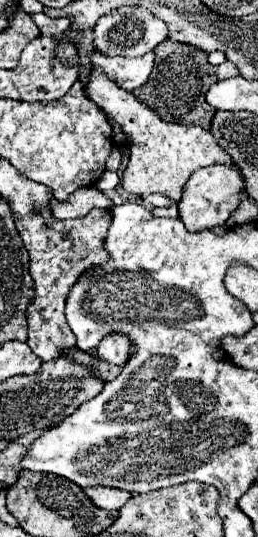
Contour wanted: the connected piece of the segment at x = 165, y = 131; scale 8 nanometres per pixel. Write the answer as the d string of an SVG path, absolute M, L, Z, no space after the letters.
M90 72L86 96L96 102L106 116L110 116L116 124L120 124L122 132L126 134L126 142L130 158L124 170L122 188L128 192L132 190L136 196L148 194L164 194L172 200L180 200L182 186L198 168L210 164L234 164L232 158L216 144L214 136L200 128L200 126L182 126L172 122L162 122L158 114L140 102L132 92L118 88L114 82L106 80L106 76L98 72Z

